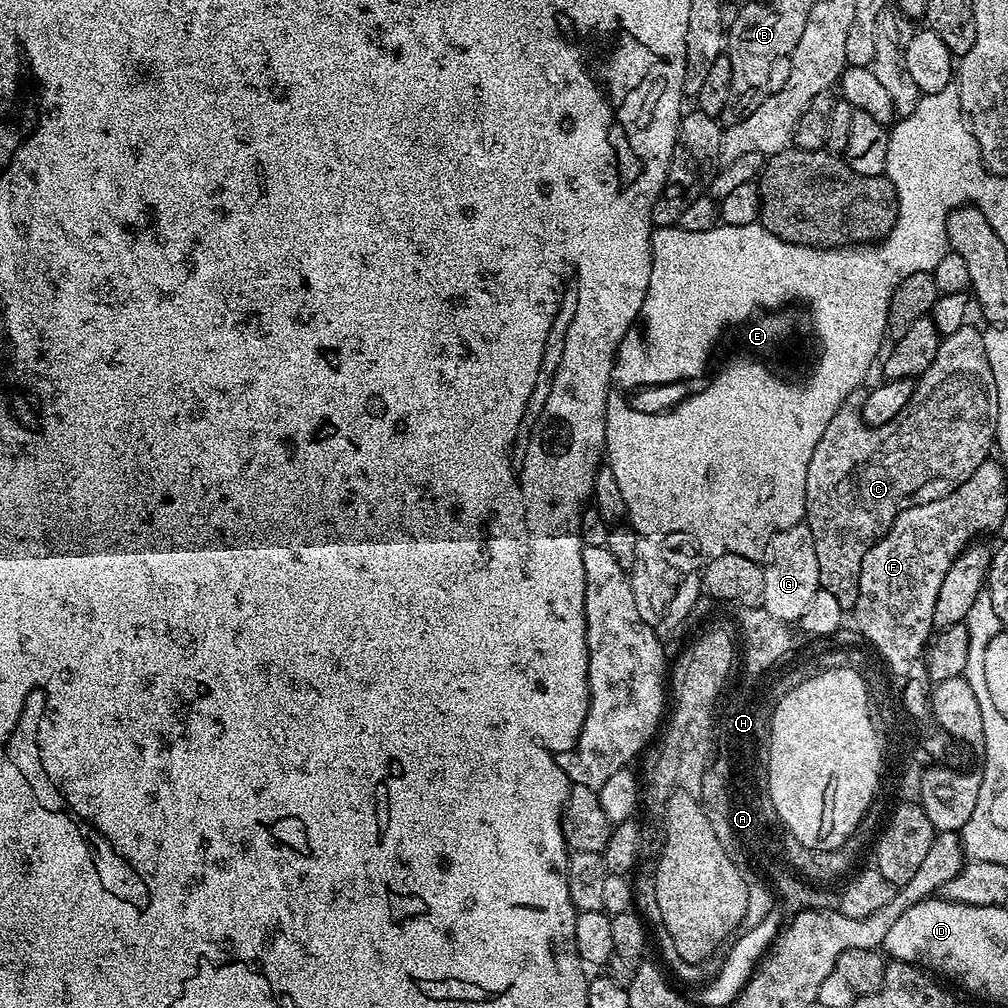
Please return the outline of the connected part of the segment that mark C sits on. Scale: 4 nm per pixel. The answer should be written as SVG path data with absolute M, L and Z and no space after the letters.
M965 326L954 330L954 334L941 339L934 362L930 362L927 370L916 380L916 389L910 398L910 402L902 410L902 414L898 414L889 424L869 426L865 424L859 411L856 410L852 410L852 412L842 410L838 414L834 414L834 418L830 418L830 426L826 426L826 434L822 434L818 446L814 448L814 454L810 458L810 466L806 474L806 510L804 515L810 534L814 534L814 550L818 554L820 586L830 590L830 594L834 594L838 606L842 606L845 610L855 609L858 602L858 582L862 570L862 558L866 558L870 549L888 533L888 527L898 518L898 514L902 514L902 510L910 510L919 504L934 502L938 498L946 498L946 494L958 490L958 486L962 486L962 482L966 482L966 478L970 478L970 474L974 474L974 470L978 470L978 466L982 466L984 461L993 455L998 410L998 389L994 382L994 373L990 368L990 361L986 356L984 333L980 328Z

